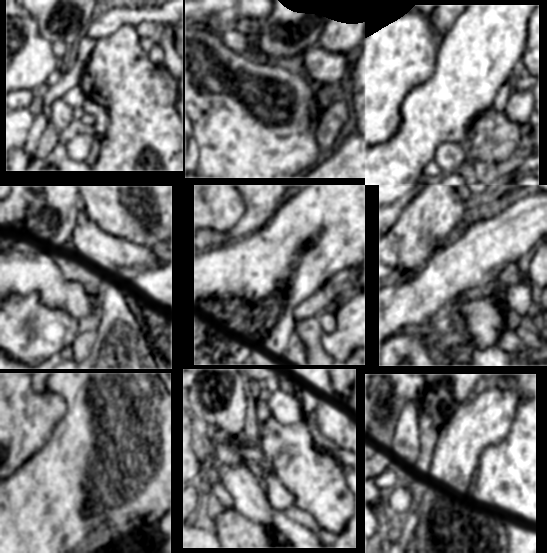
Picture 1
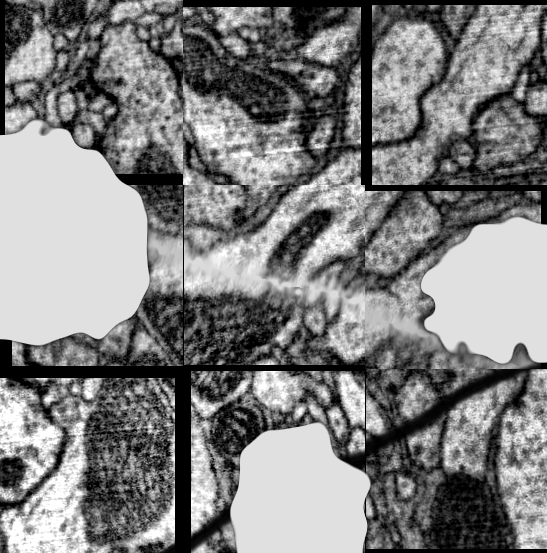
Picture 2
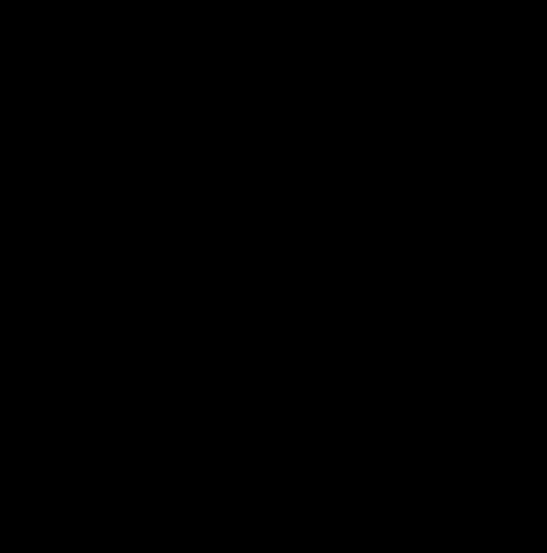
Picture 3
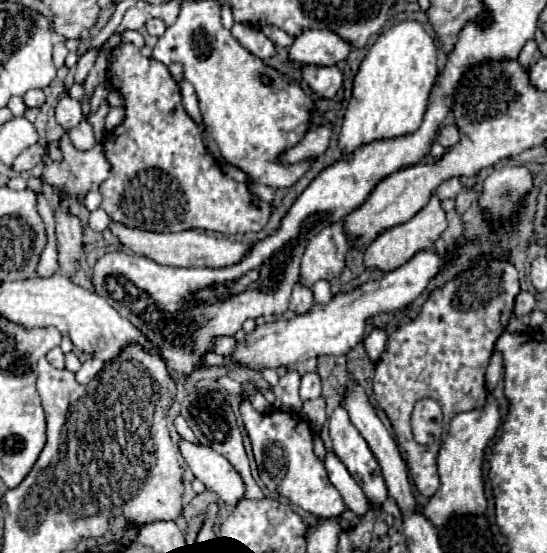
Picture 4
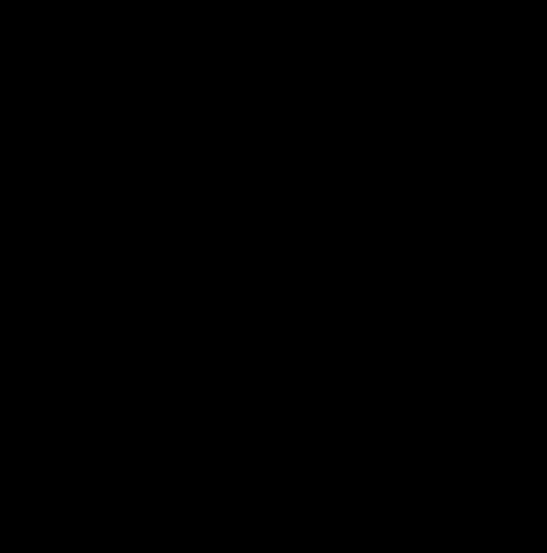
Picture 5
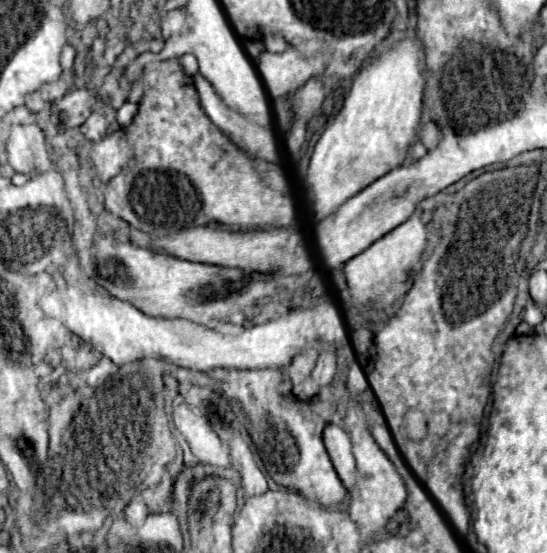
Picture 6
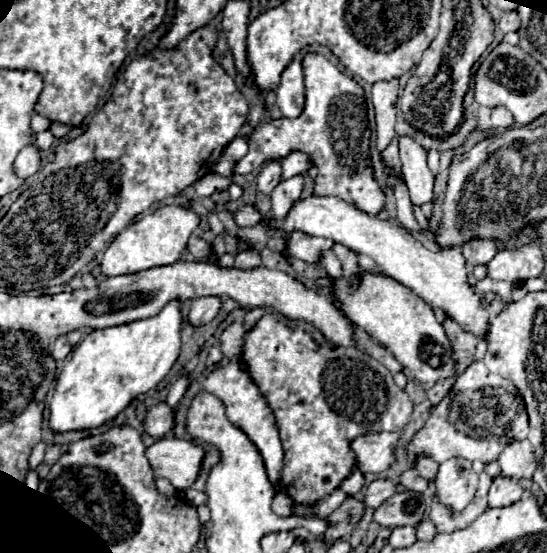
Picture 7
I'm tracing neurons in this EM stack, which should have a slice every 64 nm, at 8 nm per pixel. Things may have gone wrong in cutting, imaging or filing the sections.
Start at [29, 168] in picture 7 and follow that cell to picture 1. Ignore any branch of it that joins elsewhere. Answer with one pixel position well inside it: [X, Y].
[544, 267]

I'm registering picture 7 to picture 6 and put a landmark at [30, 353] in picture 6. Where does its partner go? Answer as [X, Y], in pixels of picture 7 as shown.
[534, 302]

